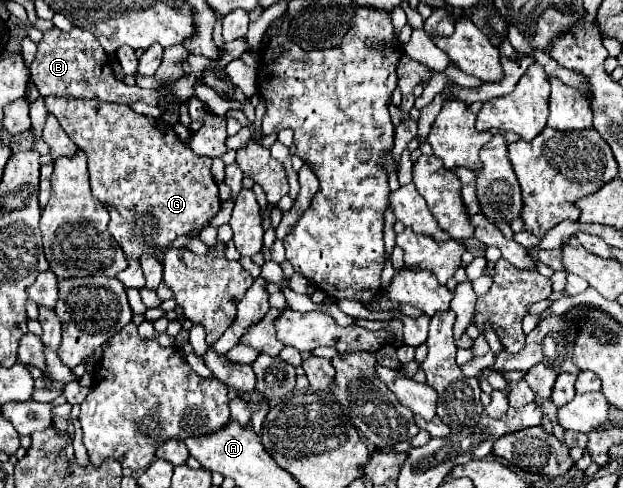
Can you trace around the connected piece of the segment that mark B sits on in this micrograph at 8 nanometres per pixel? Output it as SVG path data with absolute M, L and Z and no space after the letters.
M51 28L45 32L43 40L37 44L35 60L31 62L31 80L37 86L41 96L73 96L73 98L99 98L105 102L119 102L129 105L137 100L145 100L155 106L161 100L157 90L143 90L139 86L125 86L113 76L111 60L97 38L89 30L73 28L71 32L63 32L59 28Z

